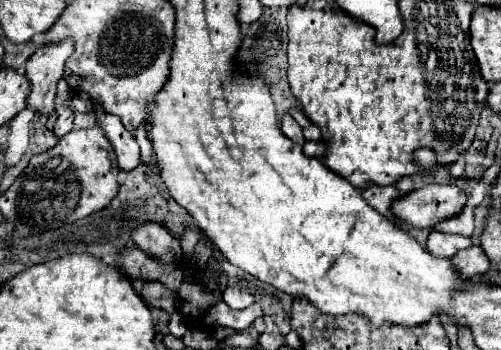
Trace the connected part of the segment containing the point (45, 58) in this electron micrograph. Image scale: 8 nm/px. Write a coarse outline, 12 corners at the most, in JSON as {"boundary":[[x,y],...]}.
{"boundary":[[74,40],[40,44],[26,62],[28,104],[52,114]]}

